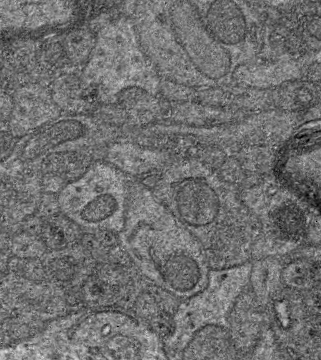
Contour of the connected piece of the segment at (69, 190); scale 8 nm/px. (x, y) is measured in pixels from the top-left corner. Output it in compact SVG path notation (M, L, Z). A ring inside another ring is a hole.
M105 160L94 161L80 178L67 182L58 192L60 213L76 223L82 231L107 229L117 234L125 225L130 179Z

